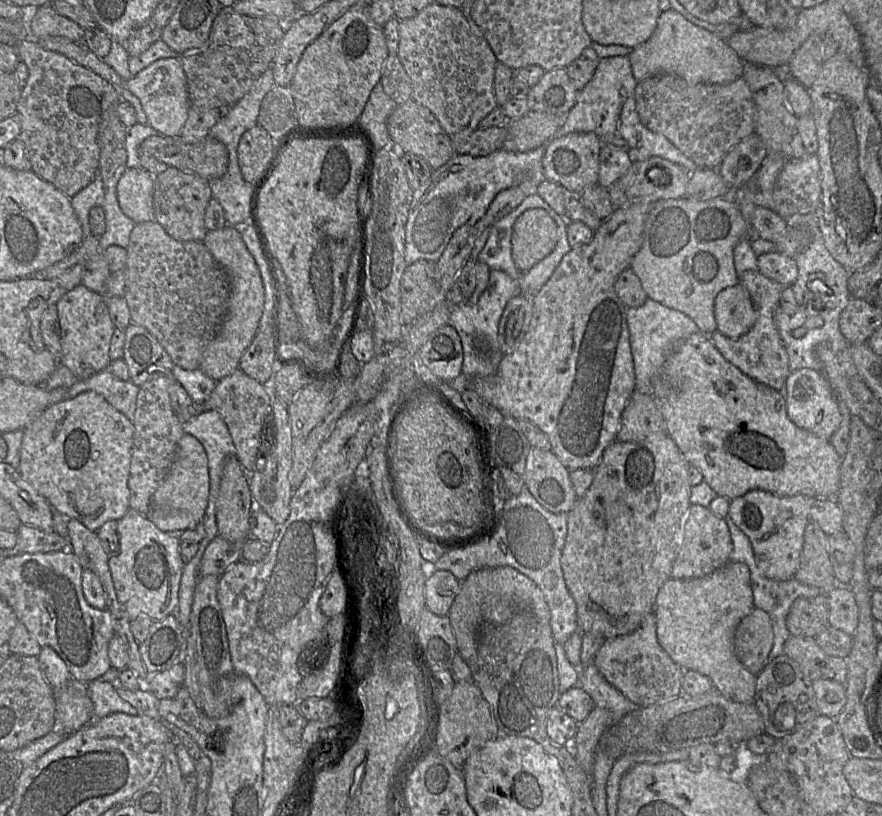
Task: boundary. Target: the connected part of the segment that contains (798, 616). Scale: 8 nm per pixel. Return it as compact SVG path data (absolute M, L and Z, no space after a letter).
M828 593L815 597L798 597L787 617L787 627L791 635L815 638L830 627L829 615Z

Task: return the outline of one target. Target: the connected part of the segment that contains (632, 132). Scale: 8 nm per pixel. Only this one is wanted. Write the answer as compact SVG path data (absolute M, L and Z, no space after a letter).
M613 56L600 59L591 81L577 93L577 101L565 117L565 123L551 139L563 137L569 133L595 133L605 135L618 133L628 141L630 157L633 162L652 157L664 157L693 169L702 171L714 168L685 153L663 134L648 129L640 121L636 110L635 88L637 81L633 75L629 56Z

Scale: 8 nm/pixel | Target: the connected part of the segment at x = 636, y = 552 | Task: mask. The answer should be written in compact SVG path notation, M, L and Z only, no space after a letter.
M668 433L651 434L639 441L615 440L604 450L598 465L593 470L594 477L590 487L567 513L567 535L561 555L564 580L577 605L577 623L581 632L600 633L606 639L627 635L640 626L648 613L655 613L656 597L663 584L671 578L674 562L684 540L684 528L692 505L691 495L694 487L690 480L690 468L691 463Z

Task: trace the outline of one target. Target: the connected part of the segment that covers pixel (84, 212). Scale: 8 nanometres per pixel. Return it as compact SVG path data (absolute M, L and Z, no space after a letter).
M99 165L95 178L85 188L70 198L71 205L79 220L83 236L91 236L89 225L89 211L94 206L103 207L104 183L99 174Z

